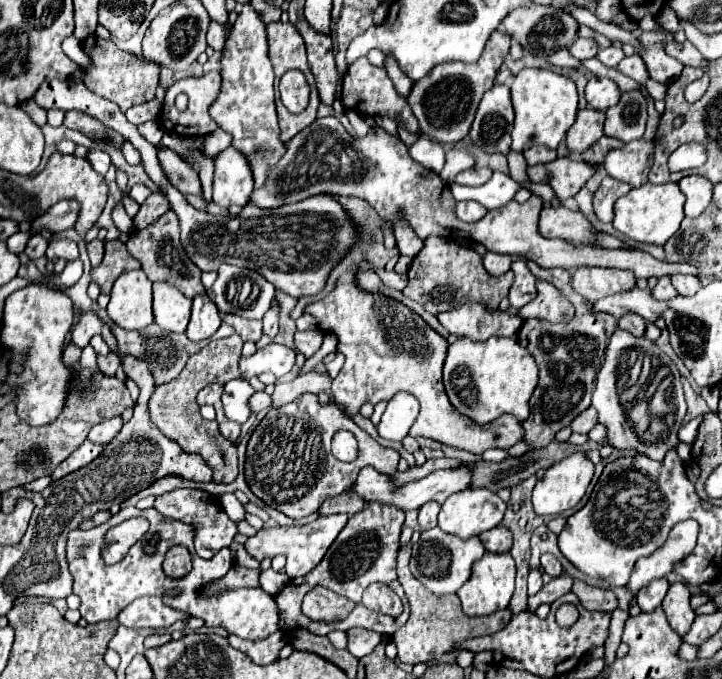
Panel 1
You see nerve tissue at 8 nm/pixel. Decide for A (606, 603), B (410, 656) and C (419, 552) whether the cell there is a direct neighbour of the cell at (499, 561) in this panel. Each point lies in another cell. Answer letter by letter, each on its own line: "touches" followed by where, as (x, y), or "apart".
A: apart
B: touches (478, 615)
C: touches (471, 571)

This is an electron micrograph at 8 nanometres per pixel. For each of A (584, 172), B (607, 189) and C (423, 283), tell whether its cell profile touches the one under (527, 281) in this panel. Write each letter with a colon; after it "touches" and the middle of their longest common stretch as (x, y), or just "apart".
A: apart
B: apart
C: touches (512, 282)

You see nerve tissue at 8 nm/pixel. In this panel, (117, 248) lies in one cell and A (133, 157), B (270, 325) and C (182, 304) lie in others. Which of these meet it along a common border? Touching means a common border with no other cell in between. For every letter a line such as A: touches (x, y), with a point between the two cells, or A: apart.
A: apart
B: apart
C: apart

